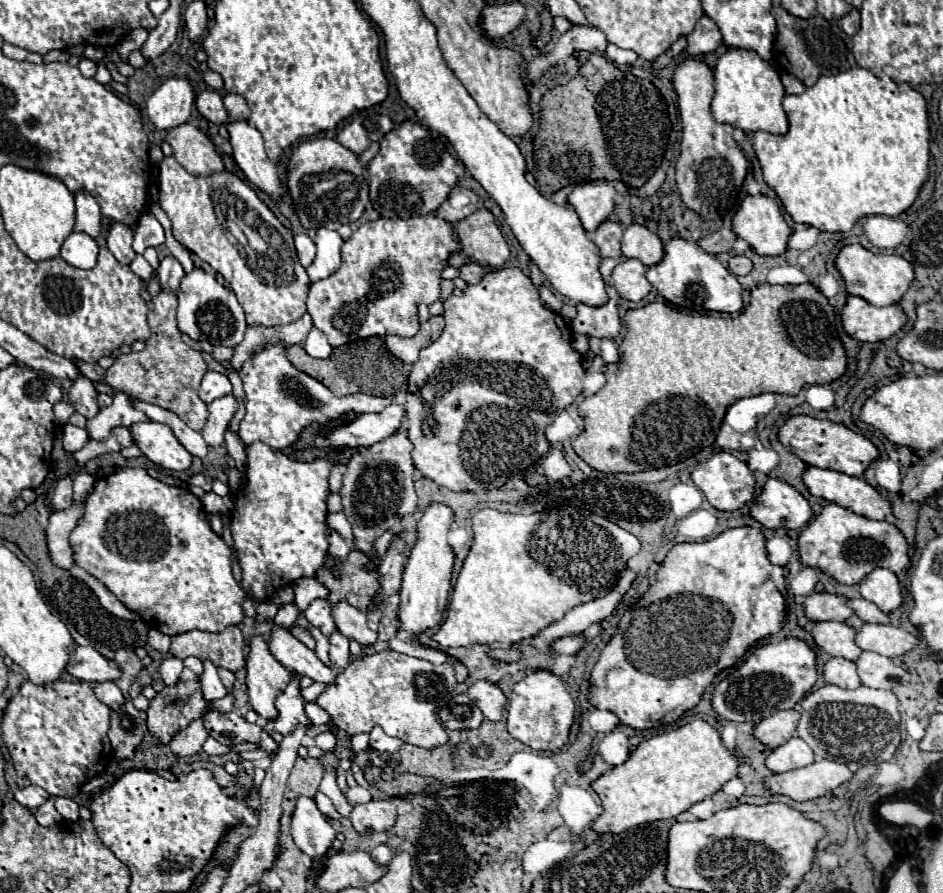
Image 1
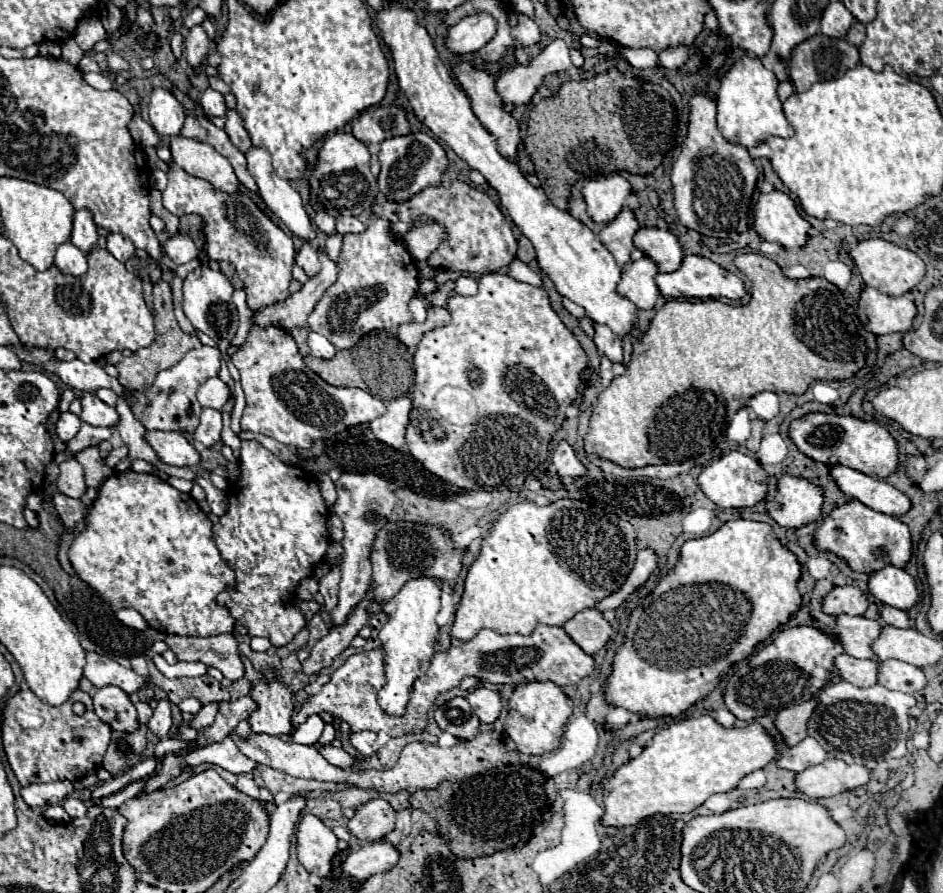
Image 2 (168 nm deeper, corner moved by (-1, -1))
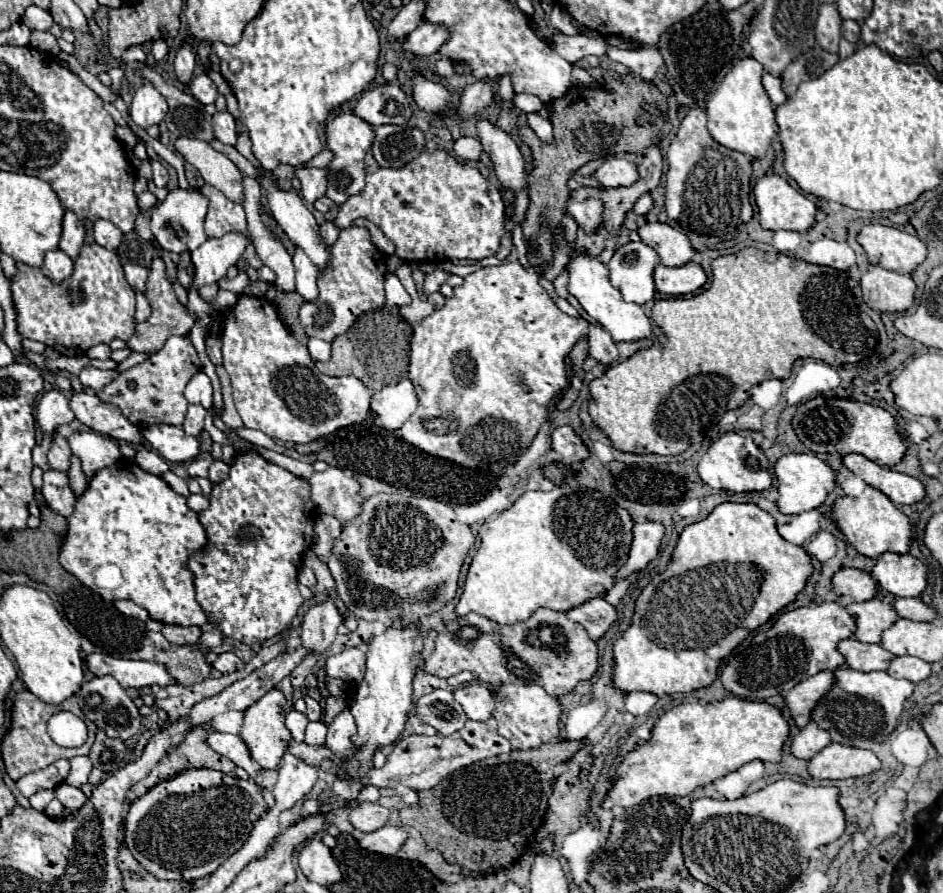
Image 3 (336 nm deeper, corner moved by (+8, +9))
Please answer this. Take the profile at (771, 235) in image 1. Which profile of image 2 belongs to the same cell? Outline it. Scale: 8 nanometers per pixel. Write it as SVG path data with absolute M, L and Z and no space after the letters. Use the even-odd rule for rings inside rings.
M784 192L760 194L754 206L754 230L766 242L778 242L786 250L806 244L810 224L798 214L794 200Z

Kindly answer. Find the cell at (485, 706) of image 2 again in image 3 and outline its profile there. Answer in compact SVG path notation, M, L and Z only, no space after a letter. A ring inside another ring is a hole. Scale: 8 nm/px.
M473 682L473 684L461 686L453 694L455 694L455 700L463 706L467 718L477 720L477 722L485 722L491 718L495 700L493 700L493 694L487 686Z

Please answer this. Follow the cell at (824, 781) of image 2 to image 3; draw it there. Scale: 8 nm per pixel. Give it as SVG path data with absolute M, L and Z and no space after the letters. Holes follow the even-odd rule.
M829 744L809 760L809 774L821 780L865 776L881 768L879 758L871 750Z

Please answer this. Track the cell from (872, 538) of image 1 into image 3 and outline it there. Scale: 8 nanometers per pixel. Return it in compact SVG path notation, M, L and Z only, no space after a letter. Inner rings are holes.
M865 486L859 496L843 496L833 504L833 518L847 540L869 558L879 558L883 552L907 554L911 544L911 520L877 488Z

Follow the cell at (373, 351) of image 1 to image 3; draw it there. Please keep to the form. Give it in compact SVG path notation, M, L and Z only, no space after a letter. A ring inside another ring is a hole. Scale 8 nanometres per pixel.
M379 308L365 312L357 318L343 336L333 340L333 354L329 362L317 362L317 368L327 376L355 376L367 388L381 390L389 384L397 384L409 374L409 344L411 344L411 324L399 316L399 308Z

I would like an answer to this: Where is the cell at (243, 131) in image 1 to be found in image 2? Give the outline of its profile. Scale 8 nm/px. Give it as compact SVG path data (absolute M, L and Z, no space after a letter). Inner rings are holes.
M252 146L246 152L246 160L248 172L256 180L258 194L262 196L266 206L288 226L288 230L292 230L294 236L314 238L314 230L300 194L290 186L288 180L280 178L274 172L270 164L270 154L260 146Z

